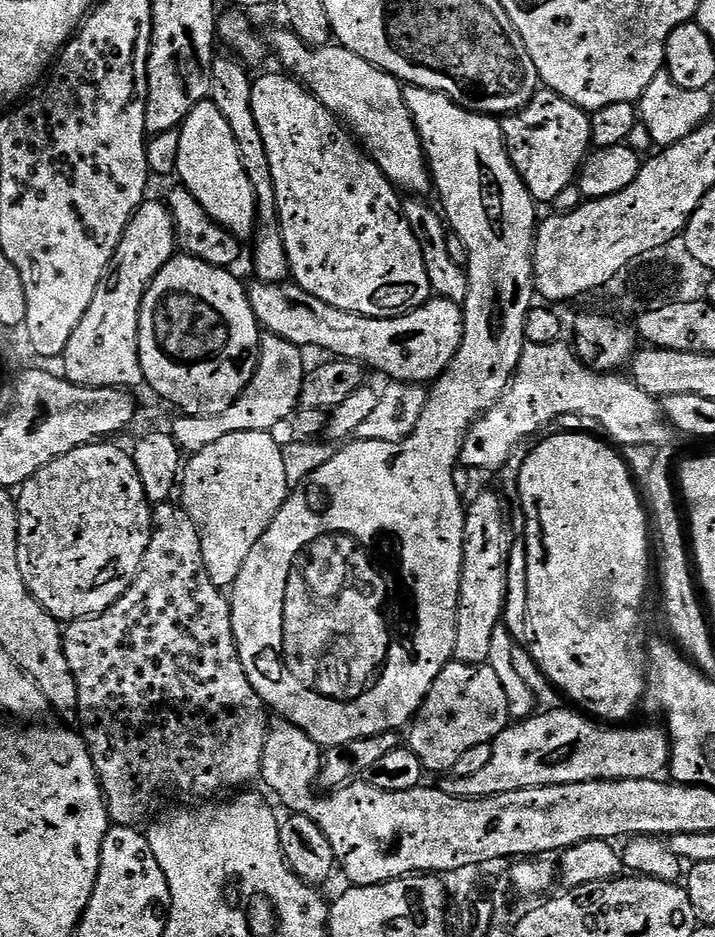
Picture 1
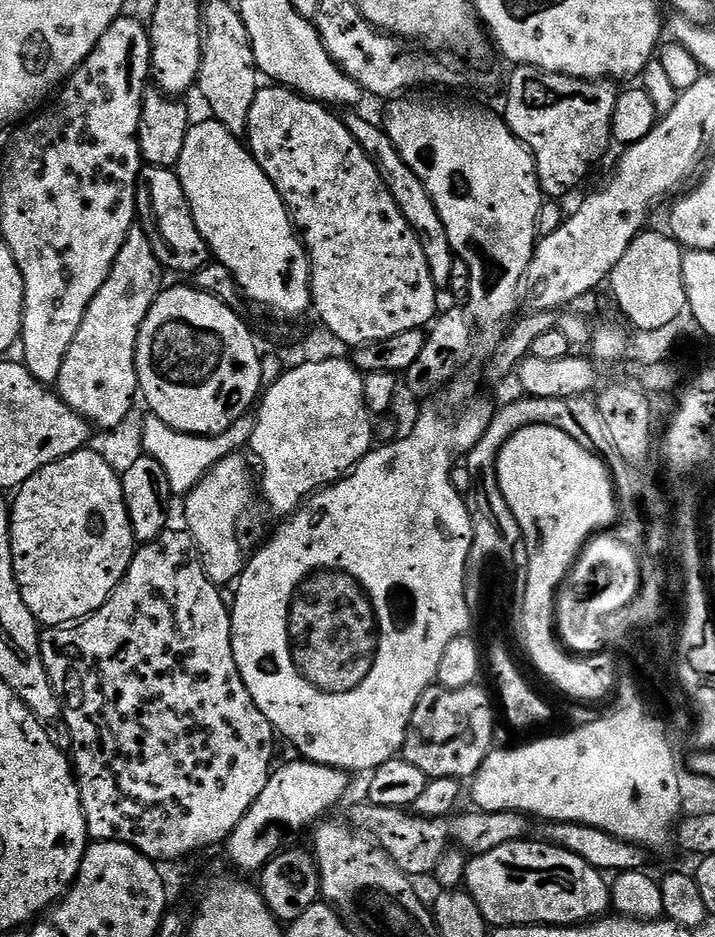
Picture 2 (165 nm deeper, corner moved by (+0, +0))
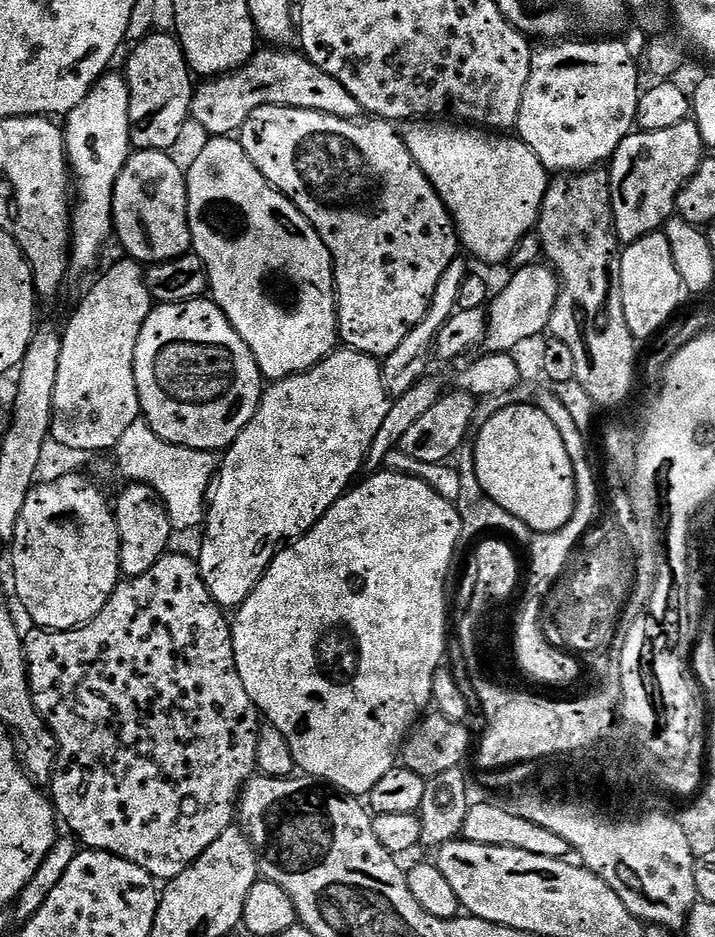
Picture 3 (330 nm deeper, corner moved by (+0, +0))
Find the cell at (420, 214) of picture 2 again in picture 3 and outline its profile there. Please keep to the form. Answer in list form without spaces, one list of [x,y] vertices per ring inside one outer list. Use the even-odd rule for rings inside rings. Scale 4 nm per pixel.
[[[264,46],[254,53],[238,70],[225,76],[205,79],[204,84],[192,94],[191,119],[196,120],[208,131],[209,137],[232,136],[239,133],[241,126],[262,106],[286,106],[325,112],[347,120],[361,119],[362,109],[358,98],[342,86],[342,82],[330,78],[326,70],[318,70],[303,51],[283,52],[280,46]]]

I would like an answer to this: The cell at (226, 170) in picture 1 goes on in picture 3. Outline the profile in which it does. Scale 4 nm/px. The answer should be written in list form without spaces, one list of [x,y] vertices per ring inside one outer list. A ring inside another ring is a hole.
[[[214,136],[205,139],[205,141],[205,144],[200,148],[200,153],[193,158],[192,165],[187,165],[186,168],[192,252],[198,258],[202,258],[202,262],[206,266],[211,299],[215,300],[216,305],[224,311],[226,318],[234,326],[234,330],[238,330],[242,342],[246,342],[250,354],[256,360],[257,366],[260,367],[261,377],[268,382],[285,380],[287,376],[310,370],[318,362],[325,360],[330,353],[335,352],[338,347],[340,327],[336,317],[336,279],[332,269],[332,255],[326,242],[322,242],[318,230],[314,230],[311,222],[270,182],[266,182],[266,178],[258,170],[258,166],[254,166],[254,162],[250,162],[250,154],[246,154],[246,150],[242,150],[239,139],[232,136]]]

